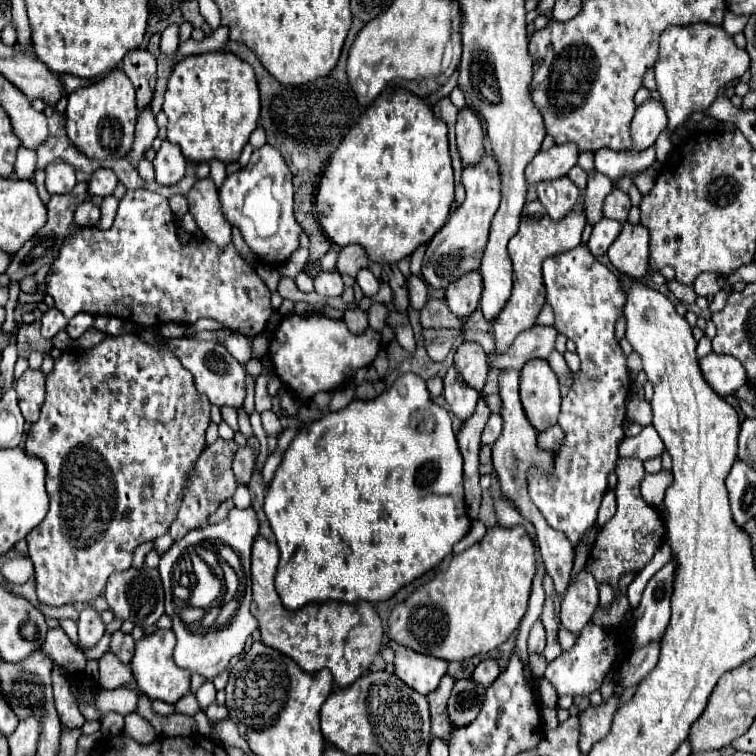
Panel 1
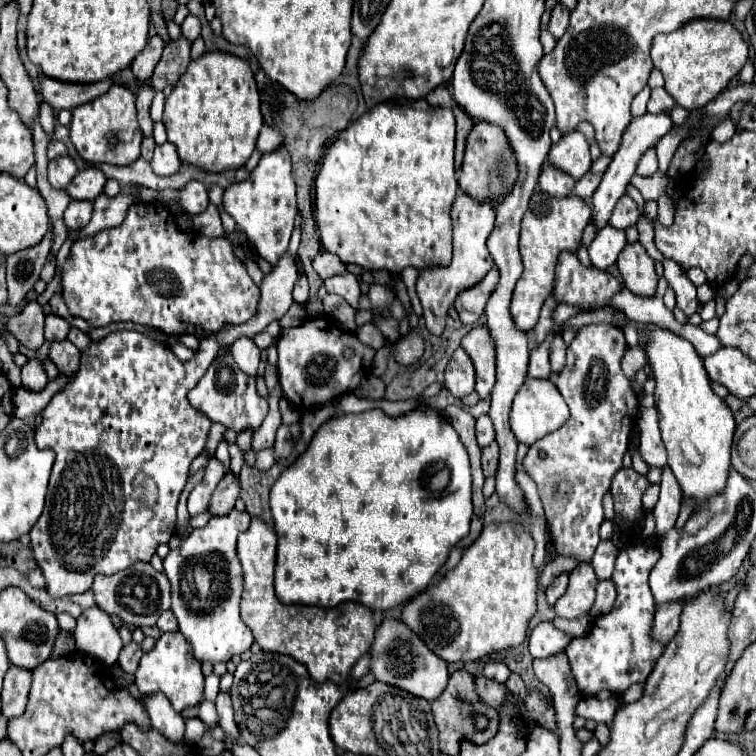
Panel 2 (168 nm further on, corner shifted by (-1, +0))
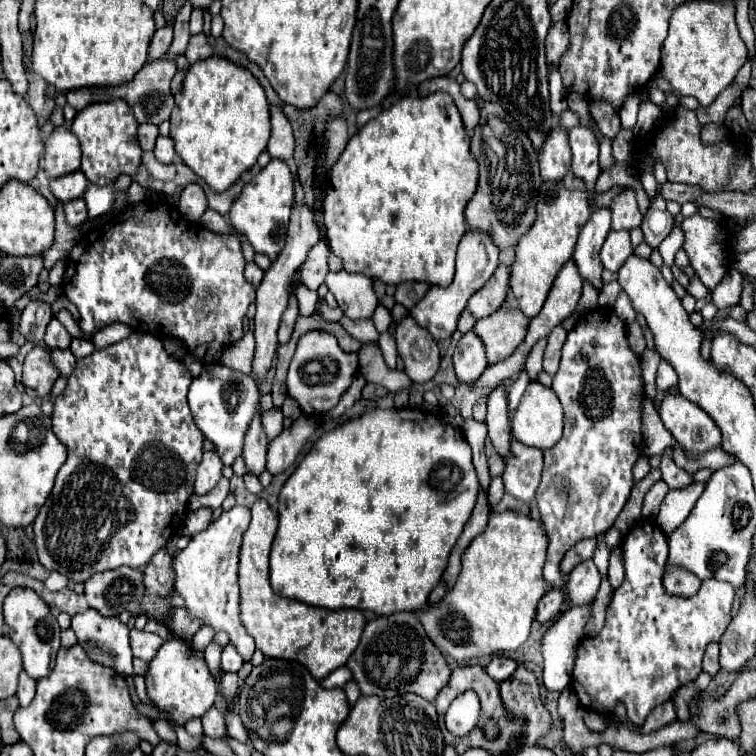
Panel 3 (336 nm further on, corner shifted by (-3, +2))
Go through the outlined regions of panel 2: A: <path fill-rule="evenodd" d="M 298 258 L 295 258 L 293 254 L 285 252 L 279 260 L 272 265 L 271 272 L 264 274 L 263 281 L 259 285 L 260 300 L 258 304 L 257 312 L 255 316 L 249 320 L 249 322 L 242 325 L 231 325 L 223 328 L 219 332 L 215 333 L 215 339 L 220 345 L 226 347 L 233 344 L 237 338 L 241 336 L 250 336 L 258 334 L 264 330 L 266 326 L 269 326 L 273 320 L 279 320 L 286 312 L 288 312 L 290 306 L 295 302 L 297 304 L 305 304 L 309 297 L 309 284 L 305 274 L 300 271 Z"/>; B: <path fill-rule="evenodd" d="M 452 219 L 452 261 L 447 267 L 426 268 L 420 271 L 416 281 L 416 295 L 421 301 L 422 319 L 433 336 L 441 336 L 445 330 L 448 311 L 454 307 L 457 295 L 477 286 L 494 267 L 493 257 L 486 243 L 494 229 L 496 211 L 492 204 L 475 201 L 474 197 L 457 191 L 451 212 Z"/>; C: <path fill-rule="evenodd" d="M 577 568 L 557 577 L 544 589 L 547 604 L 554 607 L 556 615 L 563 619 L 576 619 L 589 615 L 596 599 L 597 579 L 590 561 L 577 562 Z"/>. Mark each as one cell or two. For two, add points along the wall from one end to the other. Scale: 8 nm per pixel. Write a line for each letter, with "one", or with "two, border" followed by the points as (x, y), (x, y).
A: two, border (301, 272), (295, 280), (291, 292), (294, 301)
B: one
C: two, border (568, 573), (565, 590), (553, 604), (554, 606)

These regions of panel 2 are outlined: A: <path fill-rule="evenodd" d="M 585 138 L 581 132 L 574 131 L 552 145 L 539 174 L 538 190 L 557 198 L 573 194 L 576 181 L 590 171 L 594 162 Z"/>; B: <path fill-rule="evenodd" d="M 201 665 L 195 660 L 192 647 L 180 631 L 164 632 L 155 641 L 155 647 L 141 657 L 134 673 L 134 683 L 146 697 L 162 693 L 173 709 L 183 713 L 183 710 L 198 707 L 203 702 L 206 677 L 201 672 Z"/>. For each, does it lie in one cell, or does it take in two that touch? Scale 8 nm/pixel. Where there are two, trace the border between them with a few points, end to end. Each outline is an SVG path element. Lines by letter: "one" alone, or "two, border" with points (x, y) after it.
A: two, border (547, 161), (562, 169), (576, 180)
B: one

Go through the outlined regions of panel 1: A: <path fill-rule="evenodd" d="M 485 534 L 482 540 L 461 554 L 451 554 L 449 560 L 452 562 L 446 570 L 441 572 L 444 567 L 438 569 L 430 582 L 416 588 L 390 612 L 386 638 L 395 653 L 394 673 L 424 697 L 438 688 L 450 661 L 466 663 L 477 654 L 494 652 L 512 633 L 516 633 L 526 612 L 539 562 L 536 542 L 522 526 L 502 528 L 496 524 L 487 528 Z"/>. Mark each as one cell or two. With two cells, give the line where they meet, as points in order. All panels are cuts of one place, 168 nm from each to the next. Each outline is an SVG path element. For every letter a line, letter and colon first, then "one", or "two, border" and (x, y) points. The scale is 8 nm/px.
A: two, border (388, 642), (394, 641), (418, 653), (434, 655), (448, 662)

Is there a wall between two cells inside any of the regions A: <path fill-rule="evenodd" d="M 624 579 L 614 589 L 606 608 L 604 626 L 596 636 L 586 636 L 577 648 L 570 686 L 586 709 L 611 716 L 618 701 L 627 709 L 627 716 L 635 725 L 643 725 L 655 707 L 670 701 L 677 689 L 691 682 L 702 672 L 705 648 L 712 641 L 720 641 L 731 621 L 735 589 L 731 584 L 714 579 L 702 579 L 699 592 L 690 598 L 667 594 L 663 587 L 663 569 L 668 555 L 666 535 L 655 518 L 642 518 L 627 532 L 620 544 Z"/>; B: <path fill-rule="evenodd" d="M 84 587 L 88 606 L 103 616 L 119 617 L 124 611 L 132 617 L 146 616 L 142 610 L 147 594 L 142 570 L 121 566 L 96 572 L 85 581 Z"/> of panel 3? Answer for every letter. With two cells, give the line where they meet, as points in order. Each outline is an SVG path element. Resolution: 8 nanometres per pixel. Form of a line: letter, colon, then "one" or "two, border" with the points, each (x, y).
A: one
B: one

